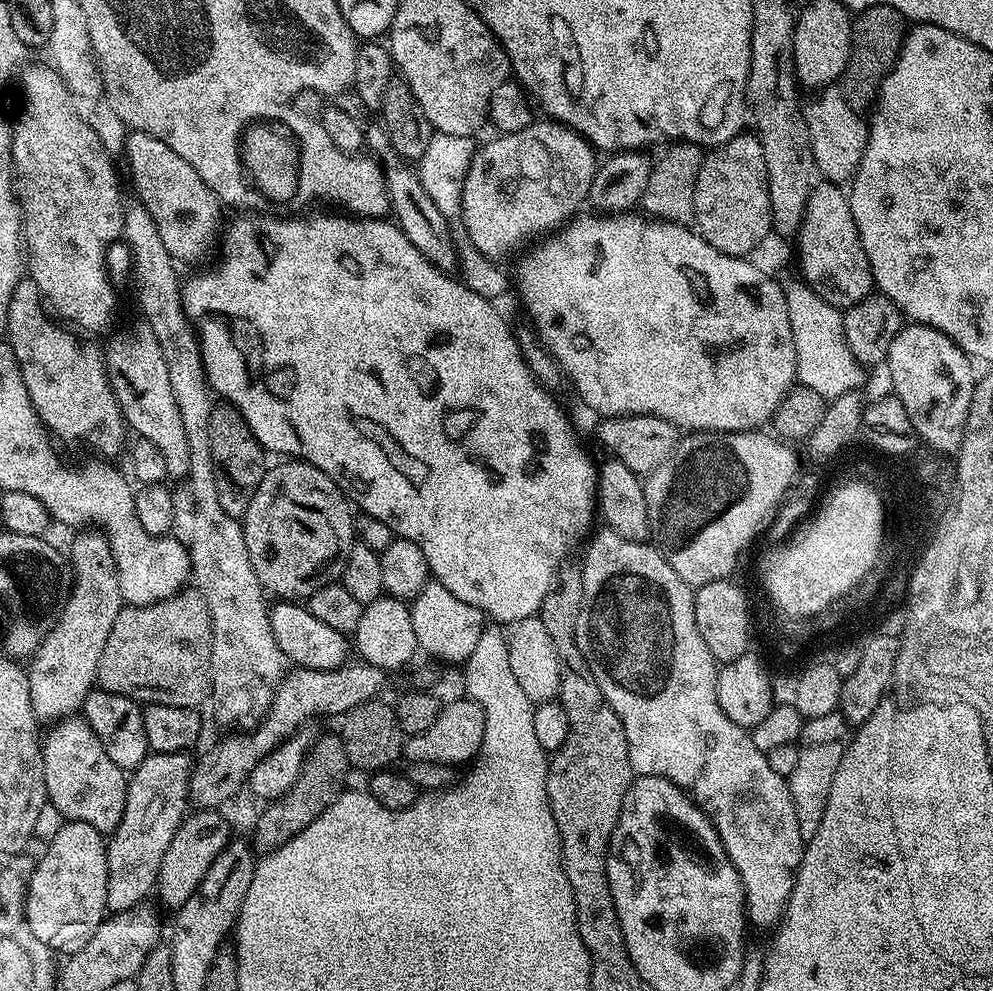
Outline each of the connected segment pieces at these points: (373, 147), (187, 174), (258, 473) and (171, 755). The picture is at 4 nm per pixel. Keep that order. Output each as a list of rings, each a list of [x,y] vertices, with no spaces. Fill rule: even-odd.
[[[367,125],[364,131],[364,140],[367,151],[379,161],[384,170],[386,190],[391,204],[390,212],[395,223],[400,225],[406,238],[410,238],[410,242],[414,242],[418,251],[435,268],[440,269],[441,272],[451,273],[458,264],[458,248],[456,252],[456,244],[452,241],[452,228],[448,225],[451,223],[449,217],[444,216],[442,210],[438,210],[438,206],[434,206],[430,194],[426,194],[426,186],[422,186],[419,171],[397,153],[383,125]]]
[[[135,130],[127,133],[122,158],[136,191],[135,199],[150,210],[150,218],[154,218],[154,226],[158,226],[158,234],[173,261],[200,260],[212,247],[217,247],[222,232],[222,205],[186,158],[174,154],[166,142]]]
[[[220,402],[213,407],[210,418],[210,450],[216,467],[218,502],[222,502],[222,510],[226,510],[226,514],[243,517],[244,511],[250,506],[250,498],[254,498],[254,490],[258,490],[264,477],[266,453],[246,426],[240,411],[230,404]]]
[[[187,751],[152,752],[139,766],[131,769],[121,821],[106,840],[106,909],[109,913],[128,912],[143,901],[140,900],[143,896],[153,895],[170,838],[174,838],[190,808],[188,777],[192,775],[194,760],[189,756]]]

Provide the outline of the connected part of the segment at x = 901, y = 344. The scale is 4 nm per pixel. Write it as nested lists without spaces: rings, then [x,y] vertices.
[[[908,322],[890,342],[886,369],[892,379],[891,391],[906,406],[906,414],[910,414],[910,422],[917,437],[925,440],[936,452],[955,454],[960,451],[962,438],[966,434],[966,418],[970,414],[970,402],[976,389],[977,377],[972,376],[973,361],[946,334],[934,330],[925,324]]]

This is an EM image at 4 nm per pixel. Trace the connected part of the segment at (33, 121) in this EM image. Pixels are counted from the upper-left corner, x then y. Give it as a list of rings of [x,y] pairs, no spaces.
[[[28,62],[23,65],[20,76],[20,117],[12,124],[12,166],[14,169],[14,187],[20,201],[22,213],[22,236],[26,241],[26,252],[30,257],[30,278],[38,286],[41,297],[49,305],[54,304],[64,316],[69,316],[80,328],[88,332],[104,332],[108,323],[112,320],[112,311],[116,308],[116,292],[111,277],[108,276],[106,264],[107,248],[112,243],[119,241],[124,234],[124,206],[125,201],[120,200],[120,184],[116,181],[116,168],[112,165],[113,157],[103,148],[102,142],[94,134],[94,130],[82,118],[78,116],[74,108],[70,90],[51,65],[47,62],[32,64]]]

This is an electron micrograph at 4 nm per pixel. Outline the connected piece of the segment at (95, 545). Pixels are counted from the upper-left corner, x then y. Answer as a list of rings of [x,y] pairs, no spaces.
[[[80,530],[69,546],[68,552],[72,555],[72,593],[68,601],[63,601],[59,609],[56,624],[44,636],[36,651],[30,657],[27,665],[28,685],[30,686],[30,702],[37,721],[55,722],[66,716],[79,713],[84,706],[84,700],[96,684],[96,671],[102,650],[106,650],[106,638],[110,638],[110,626],[114,626],[114,618],[118,618],[122,607],[120,587],[114,554],[110,550],[108,537],[99,530]]]

